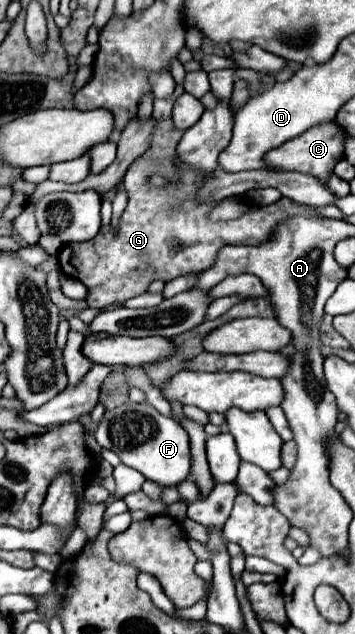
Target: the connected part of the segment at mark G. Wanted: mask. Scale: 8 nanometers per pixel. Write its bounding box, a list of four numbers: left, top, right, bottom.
[59,85,317,310]

